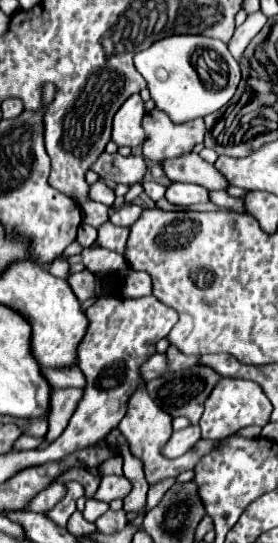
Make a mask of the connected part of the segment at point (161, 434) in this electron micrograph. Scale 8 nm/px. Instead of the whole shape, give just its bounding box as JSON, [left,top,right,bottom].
[118,389,220,483]

